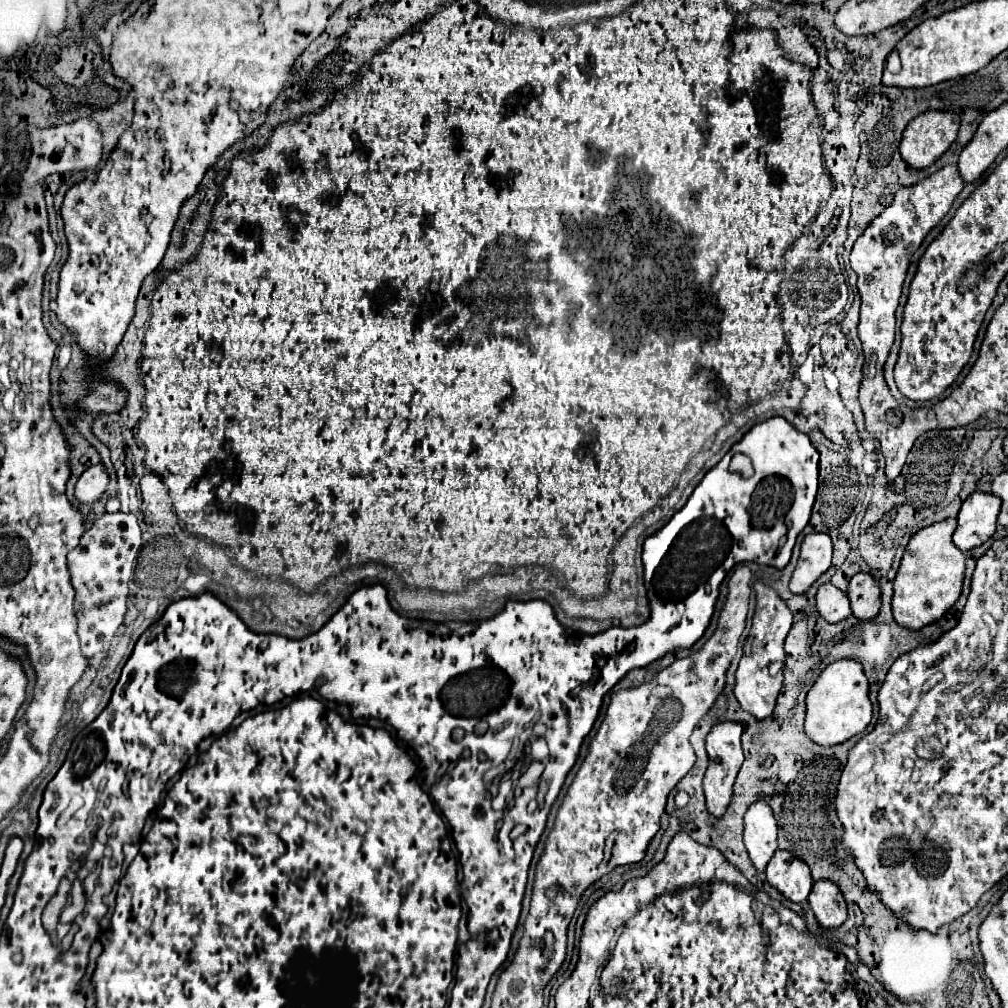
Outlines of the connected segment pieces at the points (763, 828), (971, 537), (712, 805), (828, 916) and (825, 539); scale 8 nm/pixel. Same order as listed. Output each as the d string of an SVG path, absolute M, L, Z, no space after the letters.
M755 802L749 806L745 814L743 842L753 866L763 872L777 850L777 822L765 802Z
M973 492L961 506L953 542L963 552L987 542L997 528L1001 498L991 492Z
M719 722L711 728L705 740L705 748L709 754L709 768L703 778L703 792L707 798L707 812L721 818L731 802L731 788L735 782L735 776L743 764L743 750L741 750L741 732L743 726L735 722Z
M829 880L813 884L813 890L809 894L809 904L817 922L823 928L839 928L847 920L845 898L837 888L837 884Z
M811 532L805 536L801 544L801 554L797 568L791 578L791 592L807 592L809 586L829 570L831 566L831 554L833 554L833 542L825 532Z

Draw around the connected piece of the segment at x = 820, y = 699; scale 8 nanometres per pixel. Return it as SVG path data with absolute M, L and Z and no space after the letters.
M839 660L829 664L807 692L807 702L805 702L807 710L805 710L805 726L803 726L807 738L819 746L837 746L861 734L871 722L871 712L873 712L867 690L869 690L869 682L859 662Z

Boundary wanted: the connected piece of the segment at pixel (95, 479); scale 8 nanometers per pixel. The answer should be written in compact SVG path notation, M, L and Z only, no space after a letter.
M95 464L87 468L75 484L75 498L79 504L93 506L97 504L109 486L109 472L103 464Z

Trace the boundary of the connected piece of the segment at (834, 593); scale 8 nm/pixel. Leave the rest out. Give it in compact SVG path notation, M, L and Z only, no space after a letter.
M823 584L819 586L817 594L815 594L815 600L817 600L817 610L819 614L835 624L835 622L841 622L845 620L849 614L851 614L851 608L849 608L849 598L845 592L841 592L839 588L835 588L833 584Z

